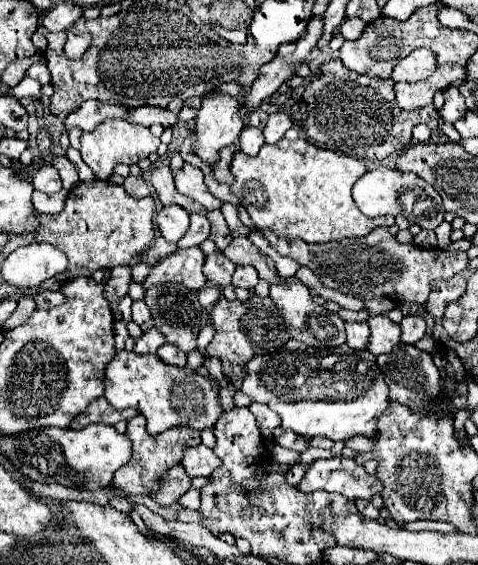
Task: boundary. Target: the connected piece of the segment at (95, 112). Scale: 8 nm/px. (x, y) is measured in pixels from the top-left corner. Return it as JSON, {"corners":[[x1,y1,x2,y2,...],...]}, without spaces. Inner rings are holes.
{"corners":[[96,99,84,101,74,113,70,113,64,119,66,129,70,127,80,127,82,131,92,131,96,125,100,125,106,119,114,119,114,117,128,117,128,107,122,103,100,103]]}

